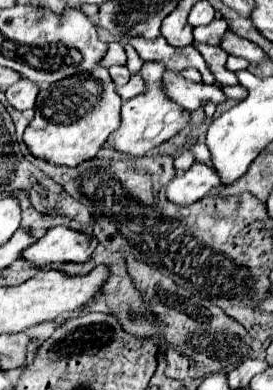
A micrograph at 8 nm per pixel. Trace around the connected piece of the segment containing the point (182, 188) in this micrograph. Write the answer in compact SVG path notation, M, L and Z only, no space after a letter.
M193 163L189 171L177 175L167 185L167 197L177 205L189 205L203 199L219 185L221 185L221 177L211 165Z

